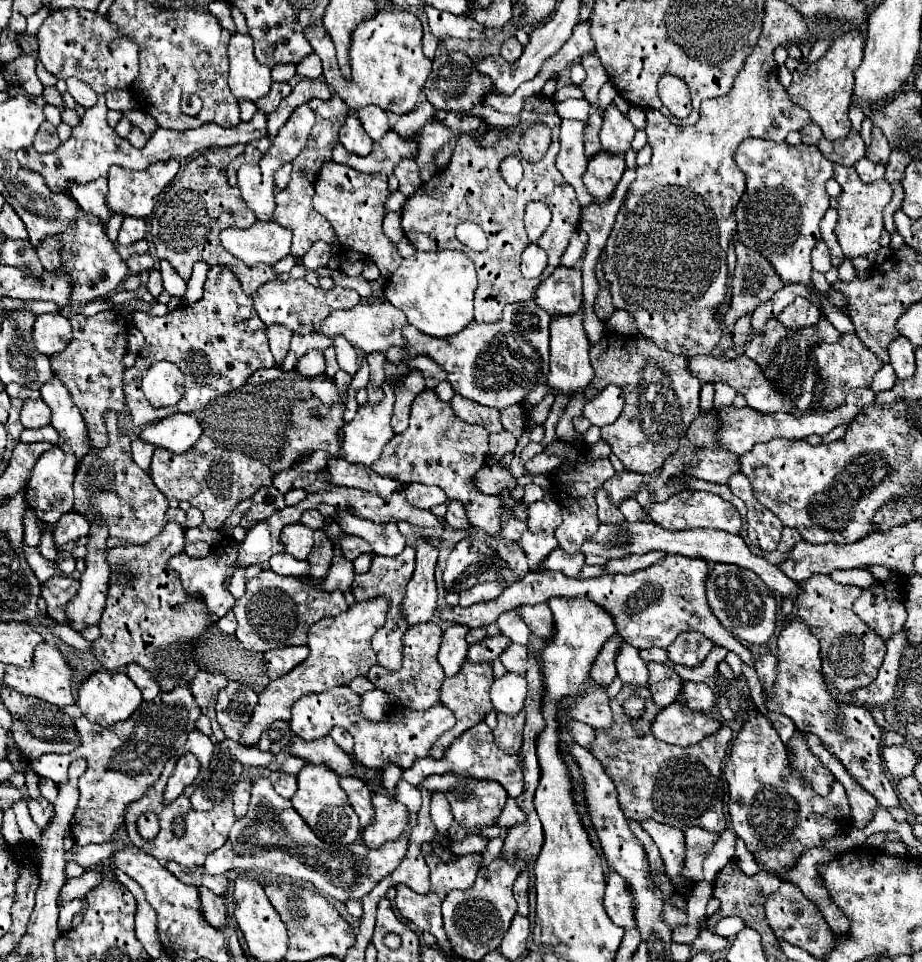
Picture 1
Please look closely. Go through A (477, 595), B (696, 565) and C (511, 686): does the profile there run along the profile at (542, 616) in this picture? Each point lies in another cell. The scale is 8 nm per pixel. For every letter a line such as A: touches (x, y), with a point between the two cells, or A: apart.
A: apart
B: touches (531, 604)
C: apart

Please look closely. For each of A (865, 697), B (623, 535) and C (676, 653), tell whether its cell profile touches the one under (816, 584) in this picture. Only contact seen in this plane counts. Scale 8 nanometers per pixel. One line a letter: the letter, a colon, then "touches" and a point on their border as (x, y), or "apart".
A: touches (877, 673)
B: touches (798, 591)
C: apart

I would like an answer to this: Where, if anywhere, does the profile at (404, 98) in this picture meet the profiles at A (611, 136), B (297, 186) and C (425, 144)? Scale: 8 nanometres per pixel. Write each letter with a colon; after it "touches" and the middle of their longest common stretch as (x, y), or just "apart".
A: apart
B: touches (342, 100)
C: apart

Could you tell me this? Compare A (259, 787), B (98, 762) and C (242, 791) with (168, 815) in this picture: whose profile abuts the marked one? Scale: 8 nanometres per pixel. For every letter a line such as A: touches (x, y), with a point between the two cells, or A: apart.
A: touches (225, 841)
B: touches (148, 788)
C: touches (232, 806)

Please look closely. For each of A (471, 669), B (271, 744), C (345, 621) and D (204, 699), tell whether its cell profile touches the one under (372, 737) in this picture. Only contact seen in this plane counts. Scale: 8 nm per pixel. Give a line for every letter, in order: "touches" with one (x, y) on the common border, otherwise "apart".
A: touches (446, 730)
B: touches (291, 729)
C: touches (313, 693)
D: apart

